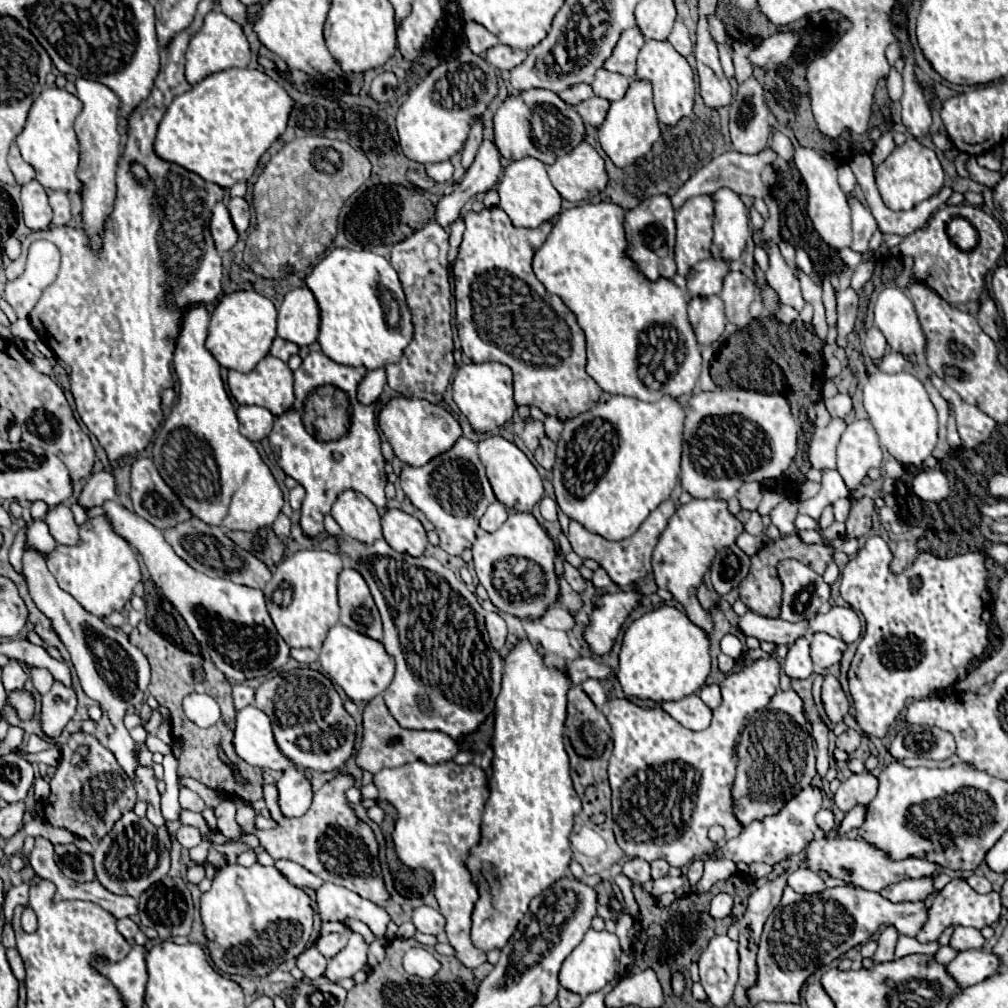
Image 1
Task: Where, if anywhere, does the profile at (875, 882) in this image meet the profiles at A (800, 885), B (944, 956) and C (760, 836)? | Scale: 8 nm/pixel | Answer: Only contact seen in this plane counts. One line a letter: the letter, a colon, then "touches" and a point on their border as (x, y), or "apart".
A: touches (809, 868)
B: apart
C: touches (806, 847)

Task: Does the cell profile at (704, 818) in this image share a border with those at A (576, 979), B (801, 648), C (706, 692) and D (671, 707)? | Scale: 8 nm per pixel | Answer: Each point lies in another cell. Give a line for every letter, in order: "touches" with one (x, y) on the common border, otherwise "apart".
A: apart
B: touches (785, 656)
C: touches (719, 698)
D: touches (682, 724)

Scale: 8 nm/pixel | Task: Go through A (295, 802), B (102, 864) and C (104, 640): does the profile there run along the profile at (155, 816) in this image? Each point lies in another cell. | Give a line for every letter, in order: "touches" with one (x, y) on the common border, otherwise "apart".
A: apart
B: touches (157, 831)
C: touches (134, 771)

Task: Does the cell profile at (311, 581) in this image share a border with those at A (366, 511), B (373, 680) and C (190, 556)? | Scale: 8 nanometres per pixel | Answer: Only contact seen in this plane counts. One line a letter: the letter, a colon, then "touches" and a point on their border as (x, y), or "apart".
A: apart
B: touches (326, 635)
C: touches (269, 580)

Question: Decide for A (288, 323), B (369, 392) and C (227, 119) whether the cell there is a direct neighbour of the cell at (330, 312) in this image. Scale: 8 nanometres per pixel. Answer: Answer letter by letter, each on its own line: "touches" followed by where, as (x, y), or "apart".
A: touches (318, 308)
B: touches (376, 368)
C: apart

